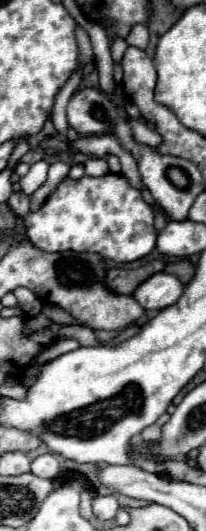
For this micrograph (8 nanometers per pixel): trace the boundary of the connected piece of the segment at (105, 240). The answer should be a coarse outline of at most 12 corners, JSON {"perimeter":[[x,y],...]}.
{"perimeter":[[118,173],[64,179],[24,215],[32,245],[116,263],[156,247]]}

